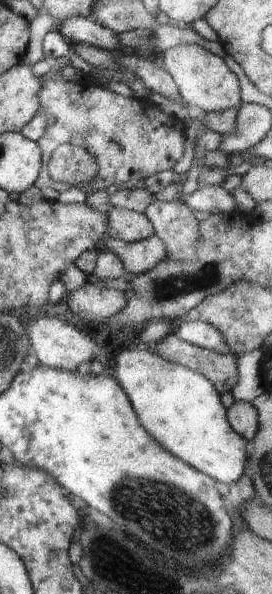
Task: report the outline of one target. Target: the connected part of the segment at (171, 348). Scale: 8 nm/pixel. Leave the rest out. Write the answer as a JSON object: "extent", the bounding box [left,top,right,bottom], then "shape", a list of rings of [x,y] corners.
{"extent":[155,329,238,396],"shape":[[[175,329],[164,339],[155,343],[156,354],[167,361],[191,368],[205,376],[220,396],[231,392],[238,382],[237,356],[234,353],[220,354],[180,340]]]}

